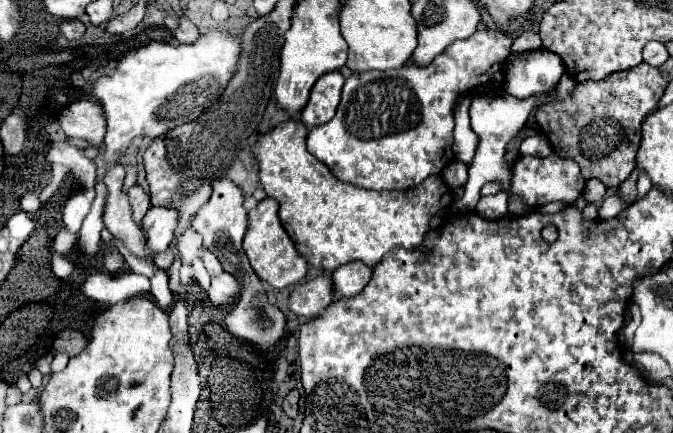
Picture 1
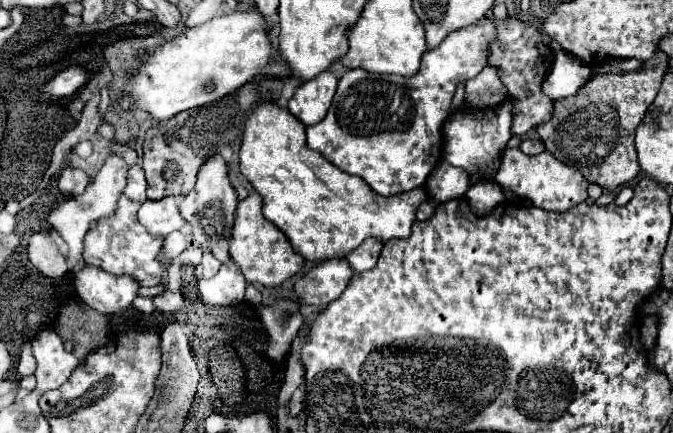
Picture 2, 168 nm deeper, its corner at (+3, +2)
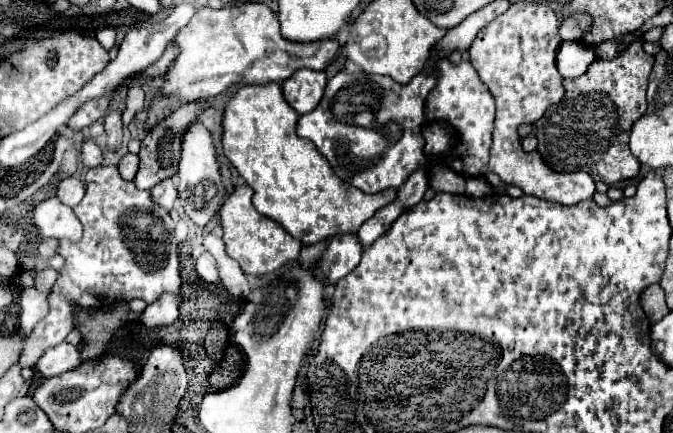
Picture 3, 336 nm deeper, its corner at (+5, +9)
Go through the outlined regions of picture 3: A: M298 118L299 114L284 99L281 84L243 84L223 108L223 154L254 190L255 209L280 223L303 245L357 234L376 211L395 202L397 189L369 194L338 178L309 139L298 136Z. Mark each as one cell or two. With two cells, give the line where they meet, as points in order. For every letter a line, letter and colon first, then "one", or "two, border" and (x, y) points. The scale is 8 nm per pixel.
A: one

